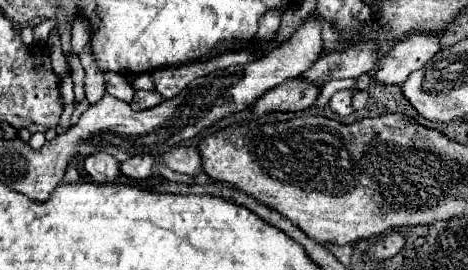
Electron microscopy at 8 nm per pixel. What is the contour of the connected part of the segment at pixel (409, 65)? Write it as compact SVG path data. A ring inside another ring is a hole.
M415 34L407 40L397 42L385 58L381 58L379 70L373 80L377 84L397 84L401 86L415 70L423 68L429 58L439 52L439 38L435 34Z

